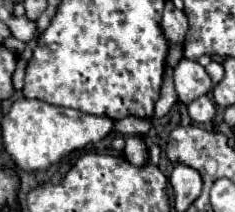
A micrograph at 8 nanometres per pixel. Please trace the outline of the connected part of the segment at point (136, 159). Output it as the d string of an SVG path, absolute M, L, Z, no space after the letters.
M127 137L125 139L125 149L123 149L125 157L129 163L141 167L147 161L147 147L139 137Z

